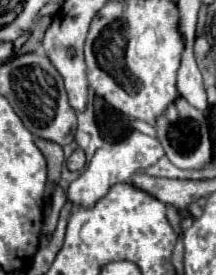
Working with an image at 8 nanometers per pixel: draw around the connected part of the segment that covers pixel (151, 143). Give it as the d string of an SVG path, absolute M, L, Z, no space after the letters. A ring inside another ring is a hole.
M133 130L129 138L117 142L109 148L99 148L95 152L95 156L85 166L85 170L79 174L79 178L71 182L71 186L67 190L67 200L71 204L81 204L85 208L91 208L91 206L95 206L97 200L101 200L109 192L111 186L115 186L117 182L127 182L137 170L151 166L161 156L165 156L165 150L157 138L151 138L151 136L145 136L137 130Z

